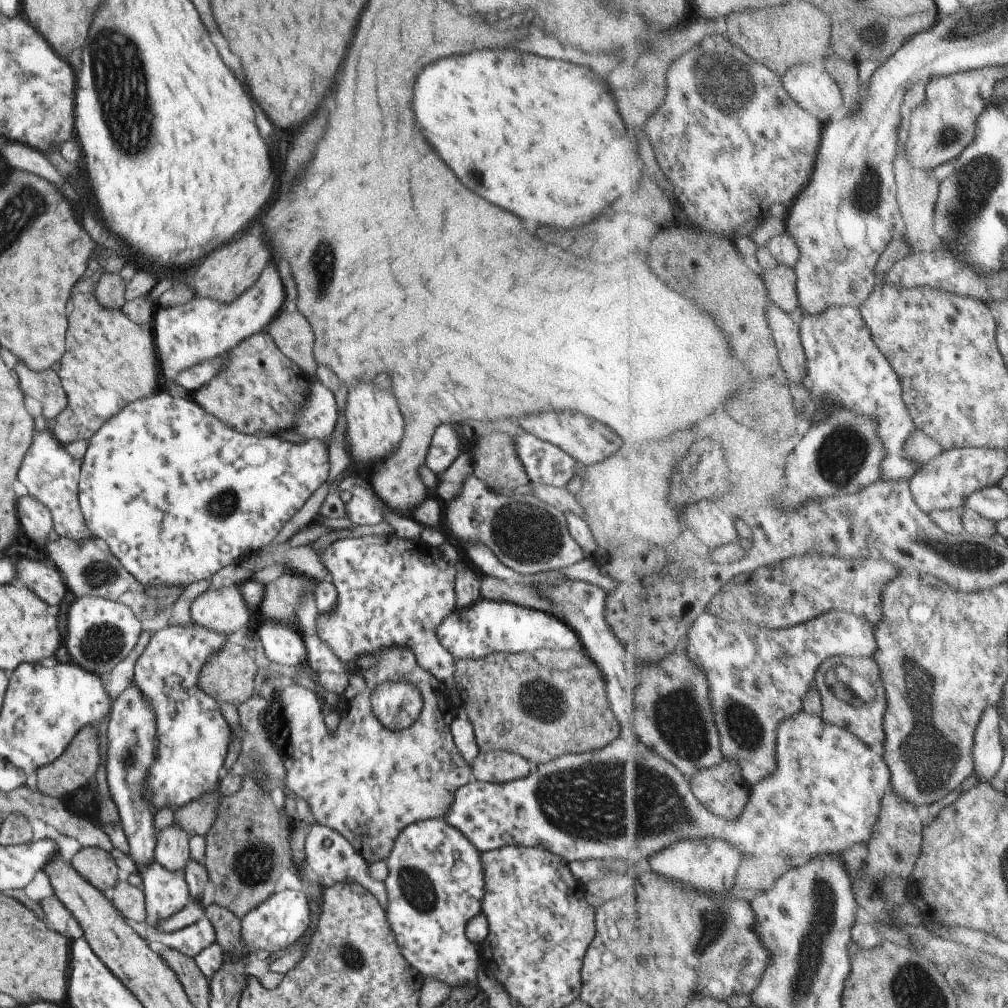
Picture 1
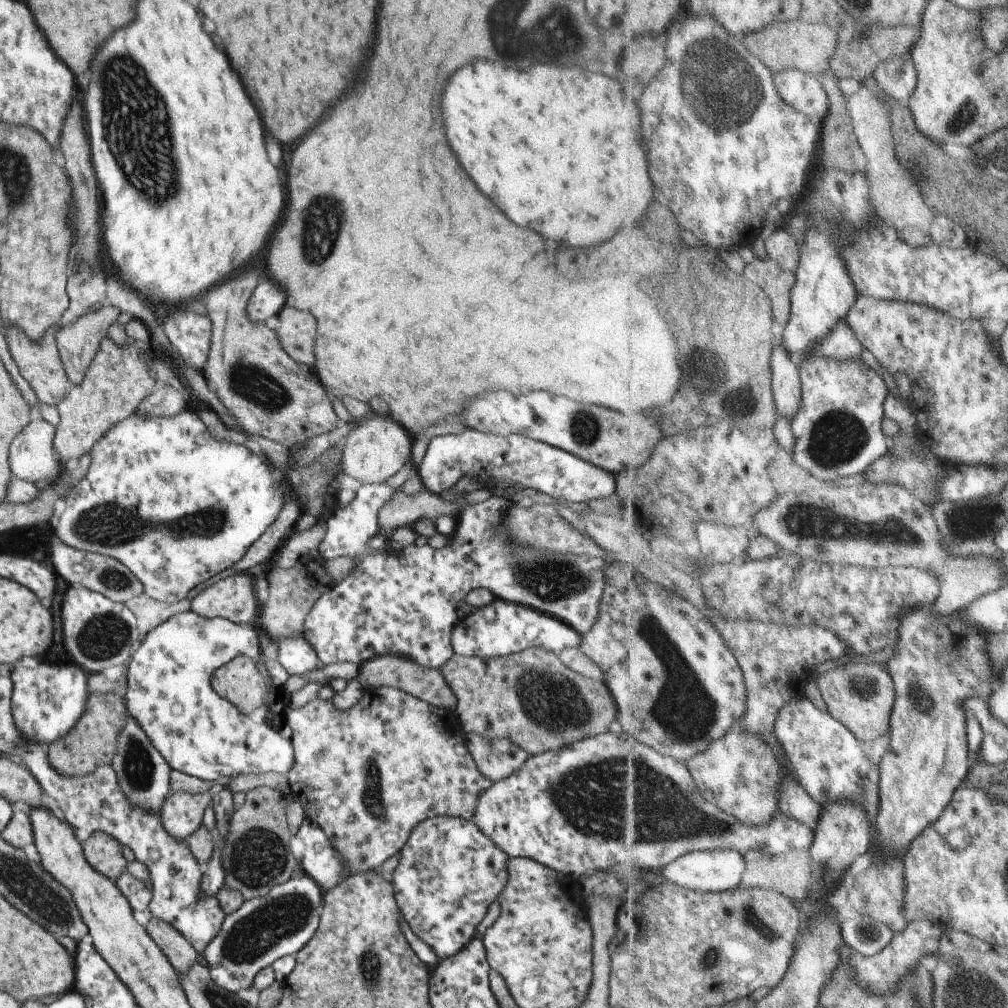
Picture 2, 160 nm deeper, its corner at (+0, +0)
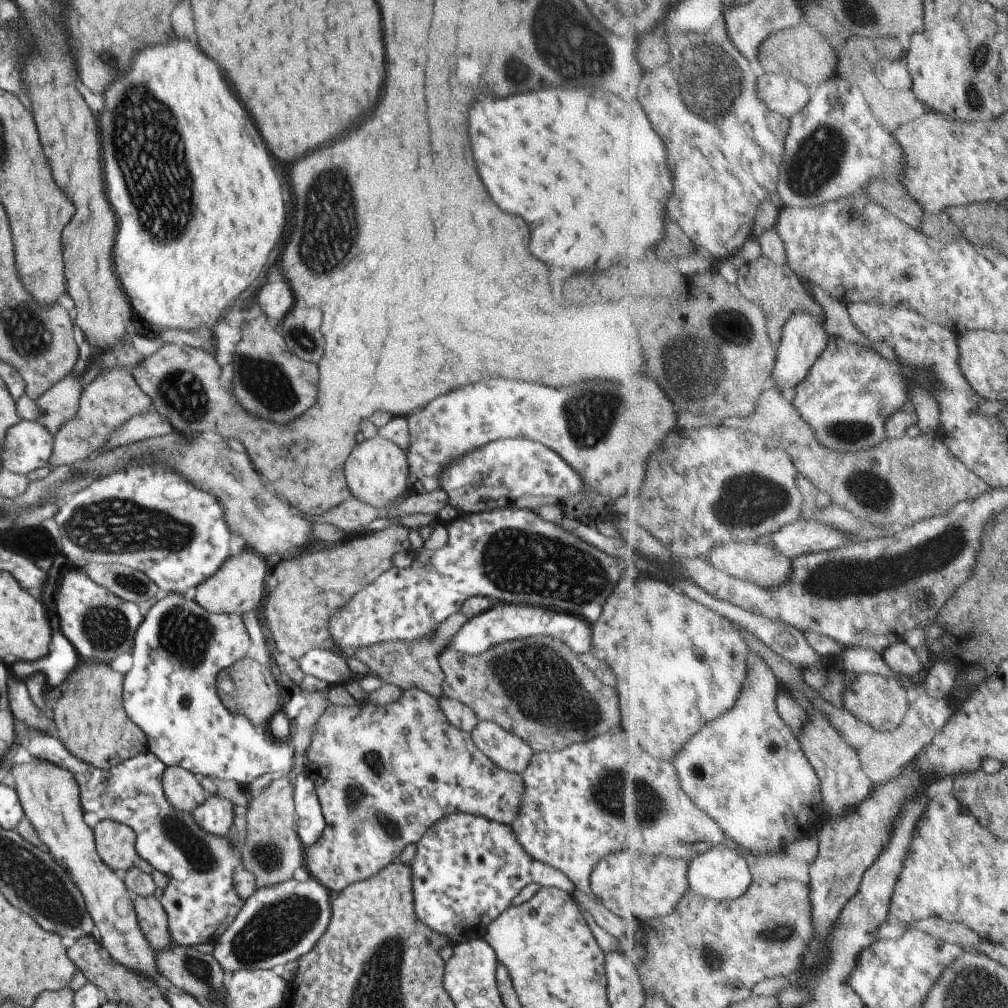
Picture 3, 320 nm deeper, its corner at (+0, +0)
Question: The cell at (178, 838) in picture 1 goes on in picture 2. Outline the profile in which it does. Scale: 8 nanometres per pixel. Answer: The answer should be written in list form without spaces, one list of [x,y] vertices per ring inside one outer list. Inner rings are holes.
[[[168,791],[158,812],[164,829],[171,836],[185,841],[201,825],[203,810],[209,801],[209,793]]]

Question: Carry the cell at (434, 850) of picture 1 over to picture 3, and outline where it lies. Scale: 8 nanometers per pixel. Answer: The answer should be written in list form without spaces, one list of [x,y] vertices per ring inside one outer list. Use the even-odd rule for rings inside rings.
[[[465,813],[450,814],[432,824],[415,845],[415,856],[409,864],[414,911],[431,930],[446,934],[453,945],[481,936],[487,925],[512,904],[524,886],[557,887],[569,893],[574,890],[572,882],[562,872],[531,858],[506,824],[488,818]]]

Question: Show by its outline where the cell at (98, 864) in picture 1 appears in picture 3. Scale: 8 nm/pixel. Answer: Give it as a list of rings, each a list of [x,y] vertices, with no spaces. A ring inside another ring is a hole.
[[[103,819],[92,828],[99,858],[112,870],[127,870],[133,864],[136,836],[132,828]]]

